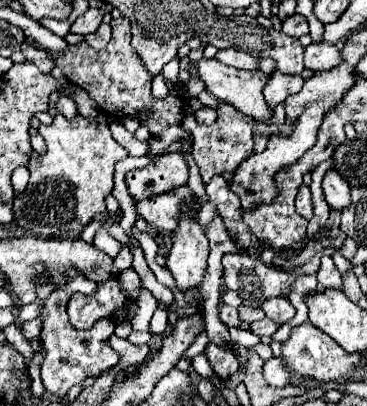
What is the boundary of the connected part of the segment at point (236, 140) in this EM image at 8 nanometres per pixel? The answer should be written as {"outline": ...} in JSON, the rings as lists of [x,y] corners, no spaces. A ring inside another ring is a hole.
{"outline":[[[221,104],[219,106],[219,120],[211,126],[205,126],[205,124],[197,124],[195,116],[191,112],[185,112],[183,126],[193,136],[193,158],[201,170],[201,178],[213,178],[213,176],[221,176],[225,172],[233,174],[237,170],[237,166],[251,156],[253,146],[255,146],[255,142],[253,142],[255,122],[249,120],[249,116],[245,116],[245,114],[241,114],[241,118],[233,120],[237,114],[241,114],[241,112],[233,110],[233,106]]]}

